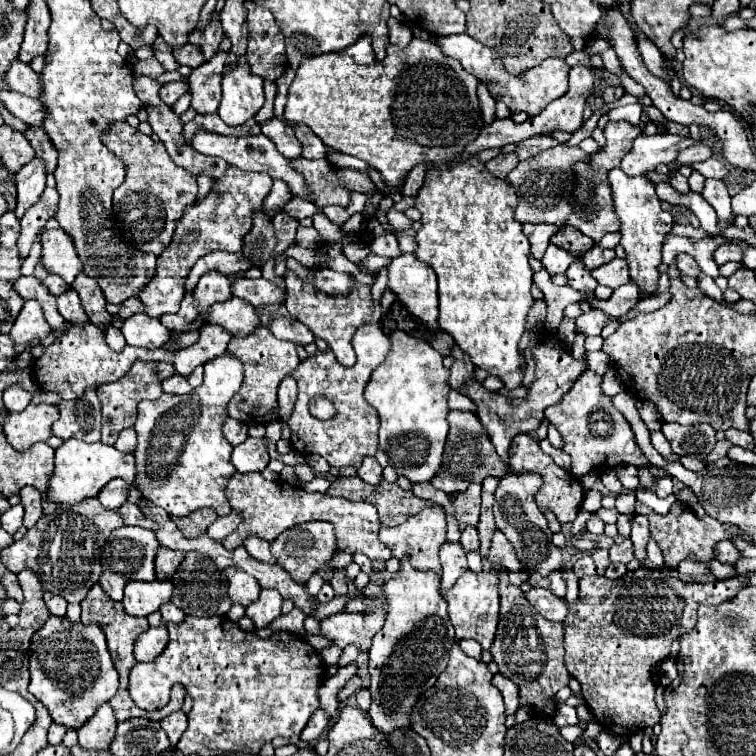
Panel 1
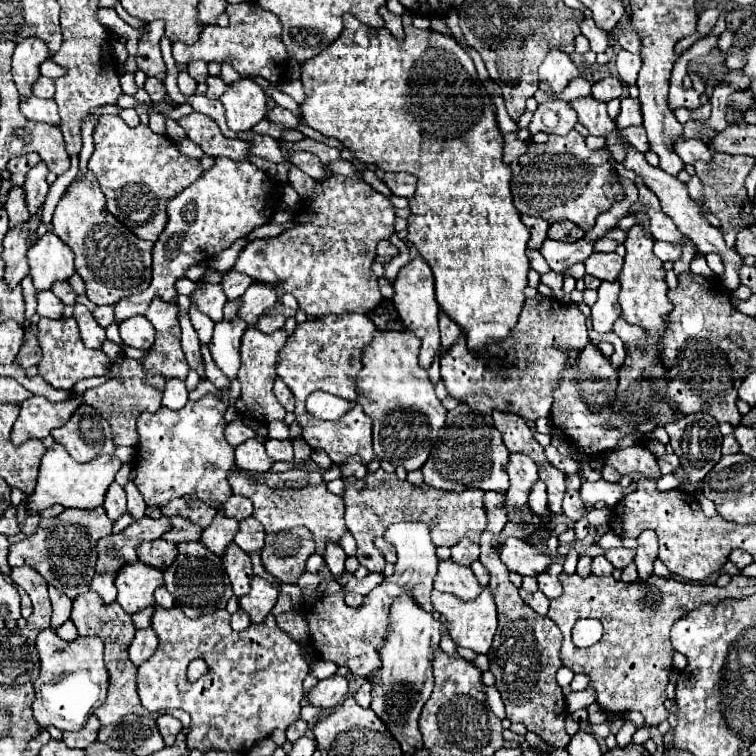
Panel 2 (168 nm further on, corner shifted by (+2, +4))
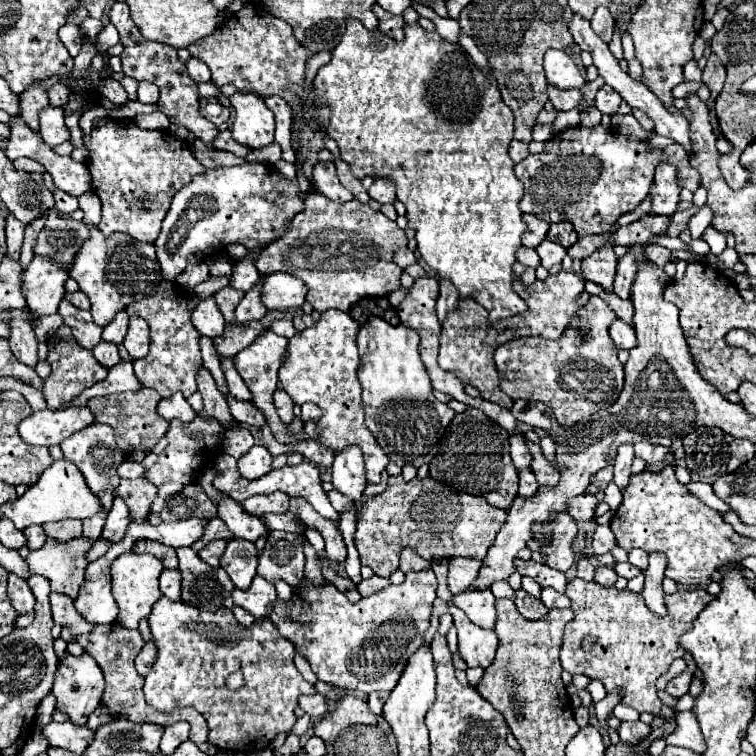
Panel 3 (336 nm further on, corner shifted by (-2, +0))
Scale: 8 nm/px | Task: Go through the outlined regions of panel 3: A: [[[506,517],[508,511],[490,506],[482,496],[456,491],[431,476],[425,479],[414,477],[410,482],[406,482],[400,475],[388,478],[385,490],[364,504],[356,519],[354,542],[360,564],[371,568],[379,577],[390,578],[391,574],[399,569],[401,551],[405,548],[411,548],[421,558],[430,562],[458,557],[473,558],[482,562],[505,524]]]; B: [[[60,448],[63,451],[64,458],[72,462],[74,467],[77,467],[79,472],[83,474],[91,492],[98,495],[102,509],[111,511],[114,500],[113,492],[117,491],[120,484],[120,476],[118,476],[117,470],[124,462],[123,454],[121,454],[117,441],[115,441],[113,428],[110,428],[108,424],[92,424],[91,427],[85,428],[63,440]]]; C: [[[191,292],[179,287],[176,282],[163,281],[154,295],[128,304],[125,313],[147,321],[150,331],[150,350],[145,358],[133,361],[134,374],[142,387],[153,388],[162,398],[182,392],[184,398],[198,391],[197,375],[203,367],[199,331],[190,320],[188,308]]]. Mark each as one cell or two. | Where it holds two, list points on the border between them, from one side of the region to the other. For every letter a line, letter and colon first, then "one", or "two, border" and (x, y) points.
A: one
B: one
C: one

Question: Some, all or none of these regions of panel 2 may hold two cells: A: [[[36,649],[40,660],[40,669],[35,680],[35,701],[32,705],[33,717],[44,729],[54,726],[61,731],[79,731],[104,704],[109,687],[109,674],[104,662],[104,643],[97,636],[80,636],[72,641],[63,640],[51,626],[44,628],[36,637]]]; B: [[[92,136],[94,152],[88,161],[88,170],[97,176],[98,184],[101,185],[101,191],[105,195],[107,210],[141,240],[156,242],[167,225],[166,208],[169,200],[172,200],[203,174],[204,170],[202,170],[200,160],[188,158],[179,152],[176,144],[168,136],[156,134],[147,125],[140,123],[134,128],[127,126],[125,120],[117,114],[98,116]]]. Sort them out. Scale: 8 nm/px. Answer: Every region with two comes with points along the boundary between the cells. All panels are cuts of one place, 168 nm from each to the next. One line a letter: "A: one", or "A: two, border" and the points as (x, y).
A: one
B: one

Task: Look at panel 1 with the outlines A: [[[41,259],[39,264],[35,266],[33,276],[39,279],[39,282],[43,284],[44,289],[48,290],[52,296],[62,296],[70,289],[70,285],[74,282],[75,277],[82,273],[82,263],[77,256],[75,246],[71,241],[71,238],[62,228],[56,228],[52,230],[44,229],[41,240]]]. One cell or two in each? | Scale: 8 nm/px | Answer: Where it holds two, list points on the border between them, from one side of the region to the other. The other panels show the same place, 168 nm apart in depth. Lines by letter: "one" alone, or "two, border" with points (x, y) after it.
A: two, border (40, 262), (48, 272), (58, 275), (69, 285)

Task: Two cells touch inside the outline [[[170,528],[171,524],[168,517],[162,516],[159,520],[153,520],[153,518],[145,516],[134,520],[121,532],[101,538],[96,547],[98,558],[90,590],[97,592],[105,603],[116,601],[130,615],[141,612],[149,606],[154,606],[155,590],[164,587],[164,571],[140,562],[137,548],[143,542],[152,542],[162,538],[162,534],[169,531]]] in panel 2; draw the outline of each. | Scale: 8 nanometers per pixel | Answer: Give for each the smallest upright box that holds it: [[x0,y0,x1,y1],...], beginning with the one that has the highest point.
[[90,516,171,603],[115,561,164,614]]

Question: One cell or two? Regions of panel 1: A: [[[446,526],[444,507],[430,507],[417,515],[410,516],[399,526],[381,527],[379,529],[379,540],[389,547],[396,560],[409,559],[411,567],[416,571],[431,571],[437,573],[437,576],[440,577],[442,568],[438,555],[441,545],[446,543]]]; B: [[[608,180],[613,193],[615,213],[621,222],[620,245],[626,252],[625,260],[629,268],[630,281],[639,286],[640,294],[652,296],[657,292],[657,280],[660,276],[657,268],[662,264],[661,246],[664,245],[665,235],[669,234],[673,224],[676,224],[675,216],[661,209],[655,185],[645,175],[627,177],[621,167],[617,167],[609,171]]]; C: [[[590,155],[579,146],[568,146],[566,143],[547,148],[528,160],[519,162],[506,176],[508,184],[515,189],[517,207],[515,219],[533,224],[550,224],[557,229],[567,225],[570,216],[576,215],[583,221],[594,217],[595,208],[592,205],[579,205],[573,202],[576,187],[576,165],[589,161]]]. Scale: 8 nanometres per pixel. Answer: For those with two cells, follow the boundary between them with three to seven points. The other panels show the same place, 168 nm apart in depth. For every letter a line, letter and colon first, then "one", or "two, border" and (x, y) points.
A: one
B: one
C: one

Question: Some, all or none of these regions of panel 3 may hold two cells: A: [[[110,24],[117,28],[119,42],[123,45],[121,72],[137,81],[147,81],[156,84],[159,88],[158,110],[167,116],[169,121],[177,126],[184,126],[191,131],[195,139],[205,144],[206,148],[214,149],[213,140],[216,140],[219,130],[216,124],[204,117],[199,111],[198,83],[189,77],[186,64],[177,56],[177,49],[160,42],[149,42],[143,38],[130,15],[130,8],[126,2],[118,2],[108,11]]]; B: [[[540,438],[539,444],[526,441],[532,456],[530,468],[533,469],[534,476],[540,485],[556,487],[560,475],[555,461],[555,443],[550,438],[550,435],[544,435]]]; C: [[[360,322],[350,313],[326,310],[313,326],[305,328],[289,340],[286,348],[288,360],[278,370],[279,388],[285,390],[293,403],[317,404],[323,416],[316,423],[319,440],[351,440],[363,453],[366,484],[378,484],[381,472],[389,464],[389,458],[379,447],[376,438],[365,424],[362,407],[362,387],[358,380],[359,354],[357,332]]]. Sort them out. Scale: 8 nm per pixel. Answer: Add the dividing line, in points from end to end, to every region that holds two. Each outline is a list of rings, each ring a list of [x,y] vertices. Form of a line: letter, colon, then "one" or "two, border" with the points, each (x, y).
A: one
B: two, border (539, 444), (538, 446), (544, 457), (557, 468)
C: one

